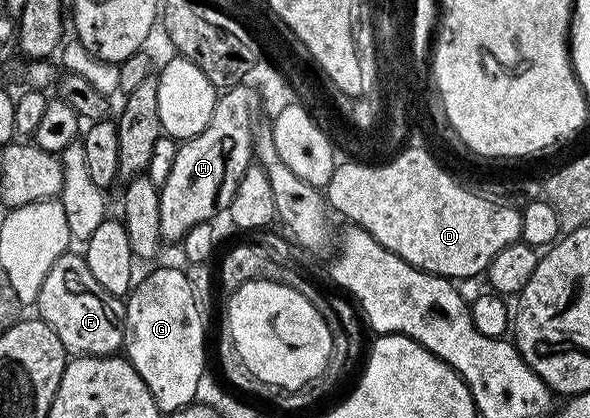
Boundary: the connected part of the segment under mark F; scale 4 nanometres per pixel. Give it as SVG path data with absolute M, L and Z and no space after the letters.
M82 254L57 257L41 285L37 315L61 337L61 345L72 356L114 355L123 347L127 308L120 296L109 293L89 273Z

